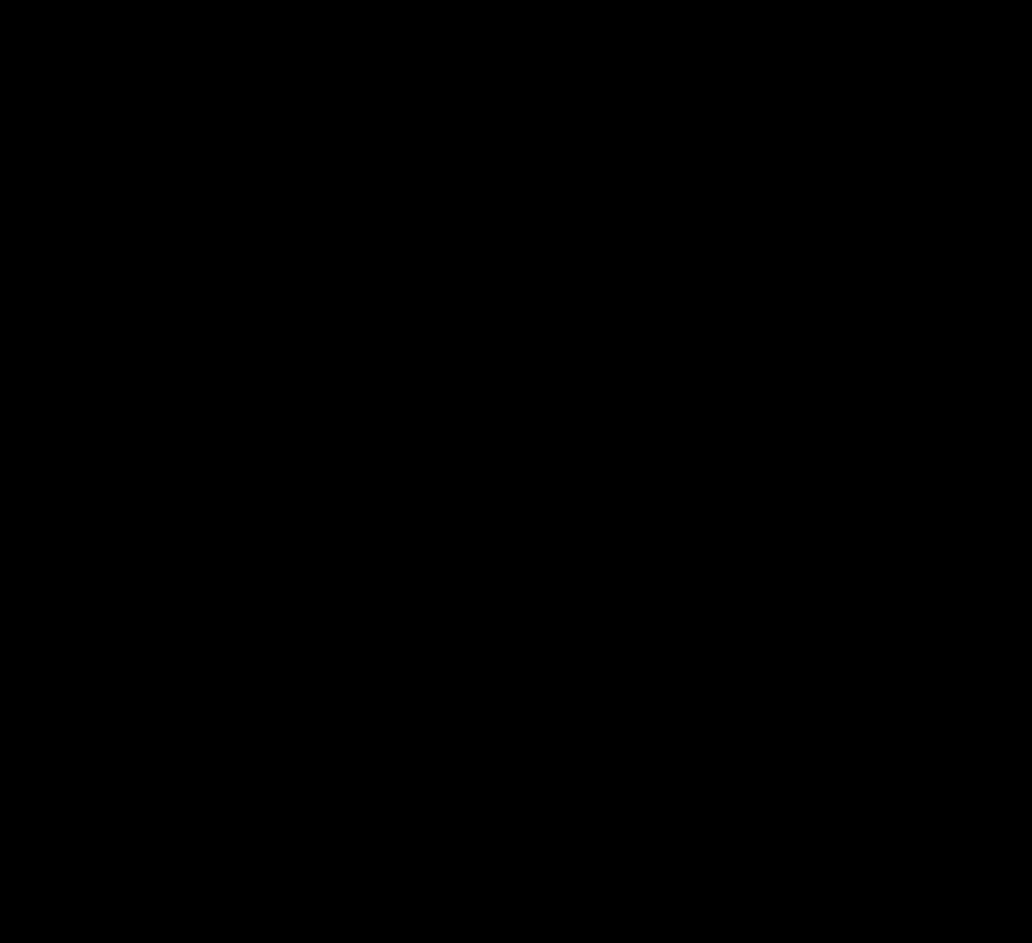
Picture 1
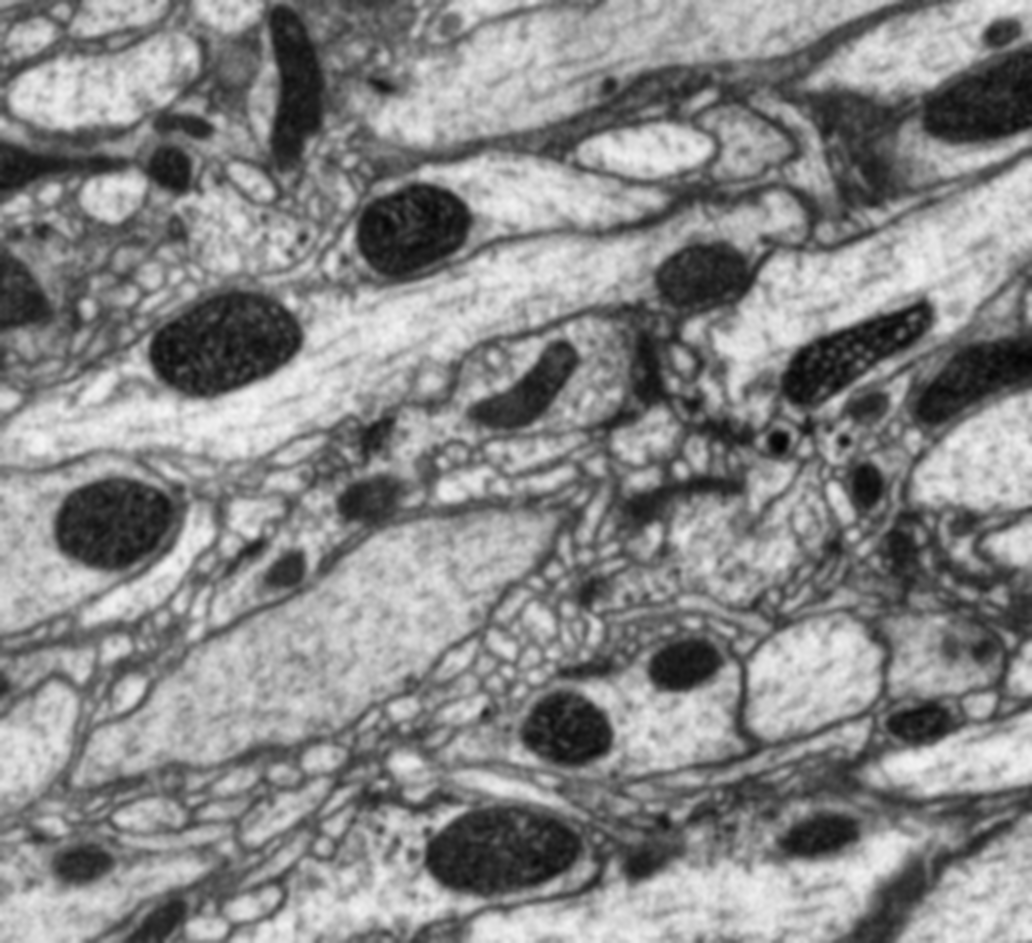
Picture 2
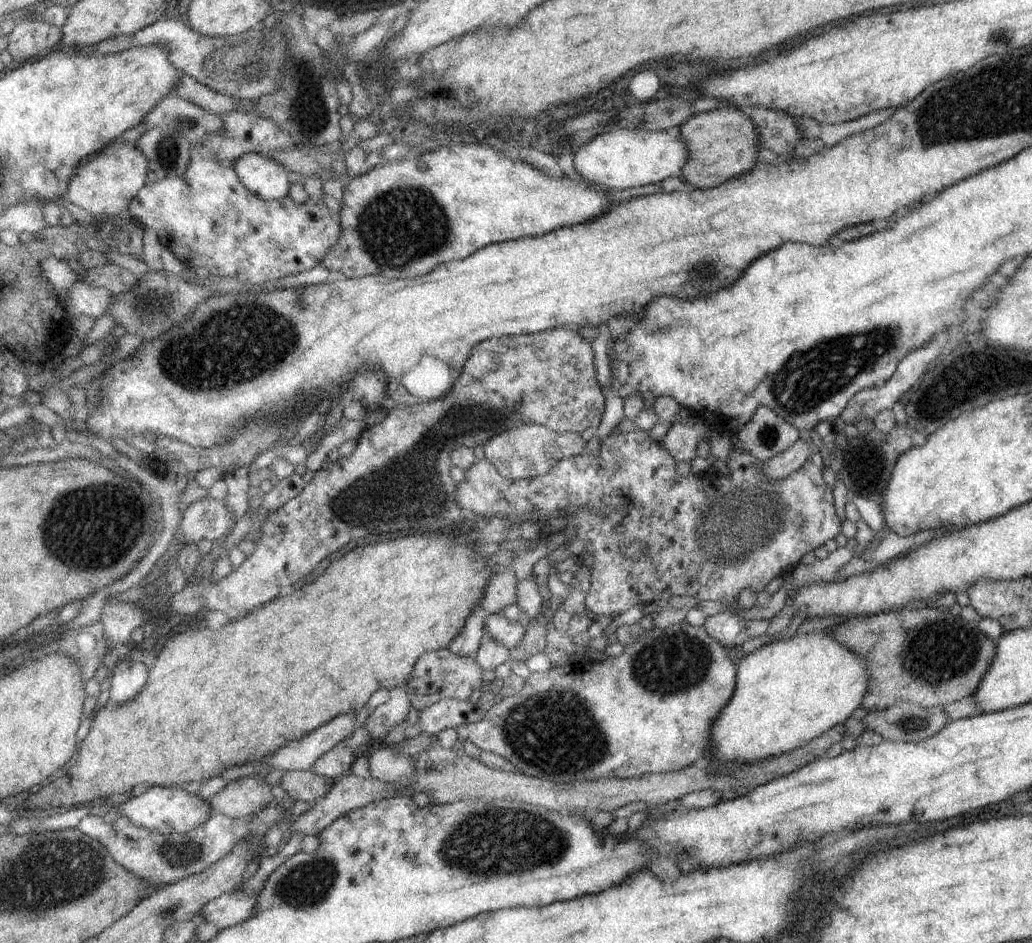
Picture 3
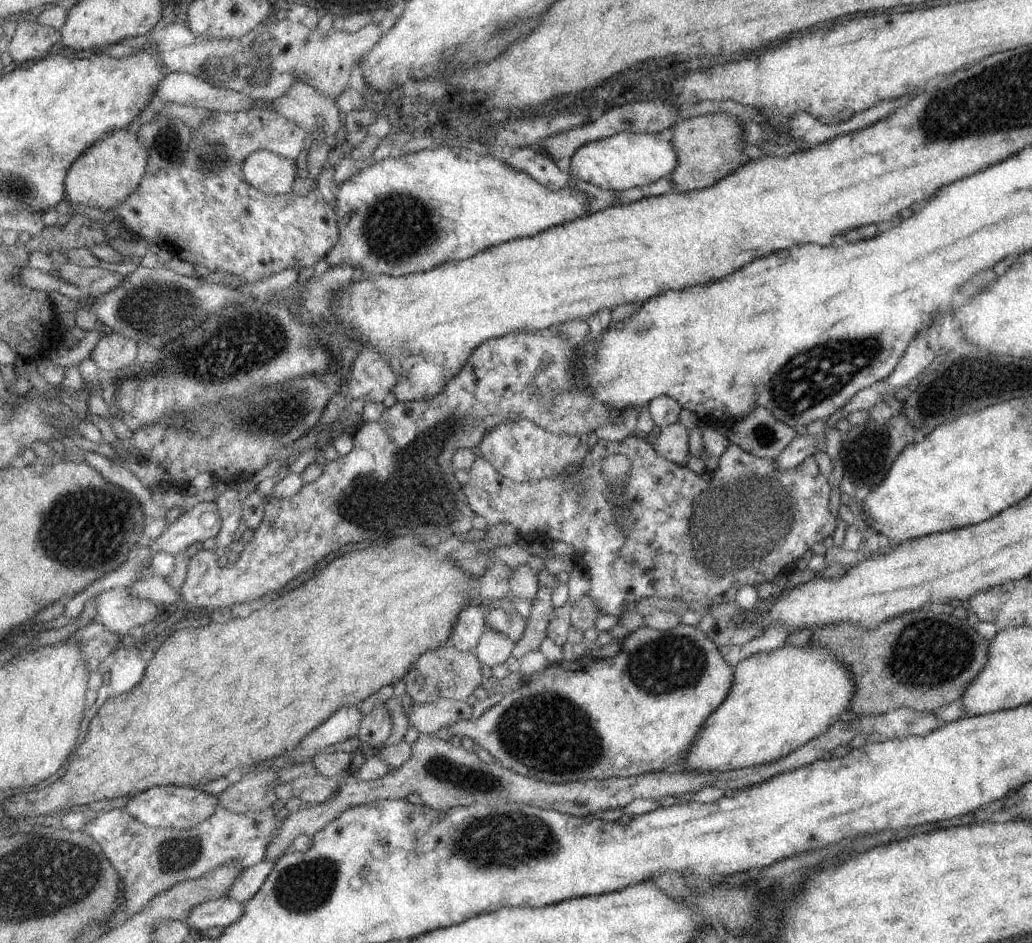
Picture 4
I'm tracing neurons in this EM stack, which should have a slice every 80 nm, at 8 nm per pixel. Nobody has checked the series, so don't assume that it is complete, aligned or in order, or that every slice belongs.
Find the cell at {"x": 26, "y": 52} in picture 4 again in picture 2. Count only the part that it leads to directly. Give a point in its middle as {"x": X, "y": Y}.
{"x": 28, "y": 38}

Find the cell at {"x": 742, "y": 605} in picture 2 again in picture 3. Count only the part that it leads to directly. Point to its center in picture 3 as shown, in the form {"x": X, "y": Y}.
{"x": 708, "y": 536}

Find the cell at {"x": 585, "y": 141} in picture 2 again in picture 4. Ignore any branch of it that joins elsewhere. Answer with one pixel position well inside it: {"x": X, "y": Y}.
{"x": 624, "y": 161}

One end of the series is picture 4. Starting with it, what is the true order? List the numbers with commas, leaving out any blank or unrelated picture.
4, 3, 2

